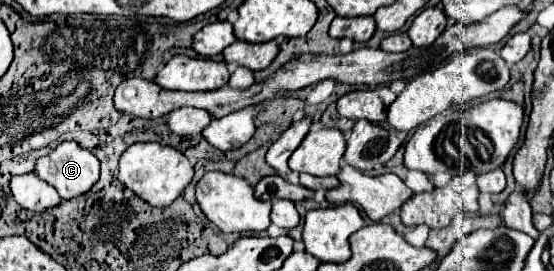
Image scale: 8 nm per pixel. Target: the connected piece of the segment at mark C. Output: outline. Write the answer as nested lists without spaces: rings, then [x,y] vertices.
[[[62,142],[36,162],[36,174],[52,184],[64,200],[82,196],[100,178],[100,162],[76,142]]]

